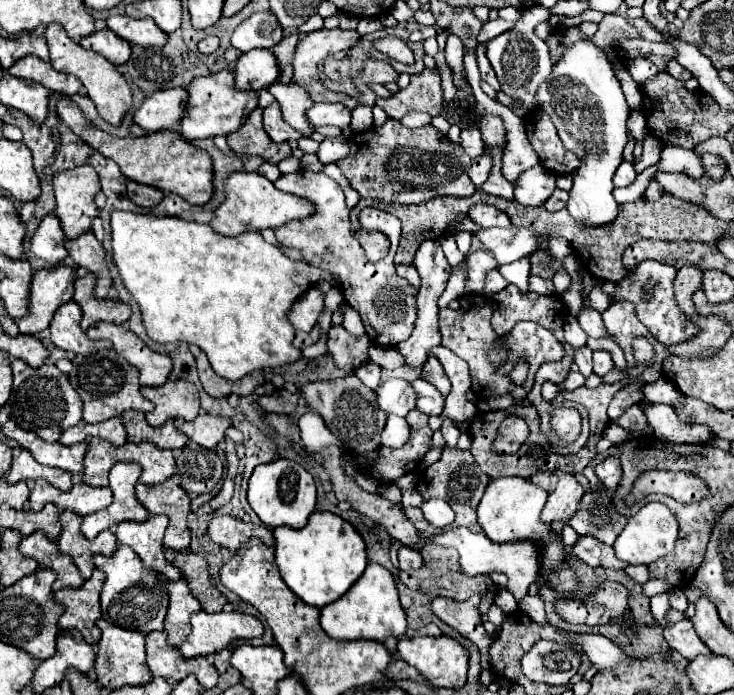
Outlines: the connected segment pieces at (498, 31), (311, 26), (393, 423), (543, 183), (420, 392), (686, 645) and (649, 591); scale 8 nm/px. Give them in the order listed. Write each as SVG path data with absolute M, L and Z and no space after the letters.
M496 19L496 21L486 21L484 23L484 27L482 27L482 43L488 43L490 39L494 39L494 37L498 37L498 35L502 35L502 33L506 33L508 29L512 29L512 27L516 27L520 23L520 19L518 21L504 21L504 19Z
M312 15L304 25L298 27L298 31L304 35L304 33L312 33L312 31L318 31L324 27L324 19L320 15Z
M388 415L386 427L382 431L382 447L400 449L406 445L408 437L410 437L410 427L408 427L406 419L398 417L398 415Z
M536 165L520 175L514 189L514 199L524 205L542 205L556 189L556 177L546 167Z
M416 379L410 385L416 393L416 407L420 411L424 411L426 415L440 415L442 413L444 397L440 395L440 391L436 387L432 387L430 383L422 383L422 379Z
M688 619L670 625L664 629L664 639L668 641L670 649L678 651L686 659L694 659L698 655L710 655L712 651L702 643L702 639L696 635L692 623Z
M650 579L648 583L644 583L642 585L642 589L644 589L644 593L648 595L648 597L654 597L654 595L658 595L658 593L668 593L668 583L666 581L662 581L662 579Z

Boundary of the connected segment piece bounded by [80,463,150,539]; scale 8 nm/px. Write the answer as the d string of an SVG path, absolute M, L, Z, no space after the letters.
M118 463L110 471L110 489L114 491L114 501L102 511L96 511L82 519L82 535L94 539L104 529L114 529L122 521L146 521L150 513L138 503L134 485L140 477L136 463Z

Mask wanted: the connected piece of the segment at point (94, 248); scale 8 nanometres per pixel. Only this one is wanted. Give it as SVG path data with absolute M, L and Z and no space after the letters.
M86 231L78 239L66 241L64 247L66 247L68 255L72 257L72 261L78 267L84 267L84 269L88 269L90 273L94 273L98 277L96 287L94 287L94 295L98 299L104 299L108 289L112 287L112 279L110 279L108 267L104 263L104 247L102 247L102 243L94 237L92 231Z

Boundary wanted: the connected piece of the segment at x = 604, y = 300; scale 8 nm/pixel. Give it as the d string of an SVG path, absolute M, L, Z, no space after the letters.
M598 279L598 281L596 281L596 285L594 285L594 289L592 289L592 291L590 291L590 295L588 295L590 305L592 305L596 311L600 311L600 313L610 305L610 297L602 291L602 285L604 285L604 281L602 281L602 279Z

